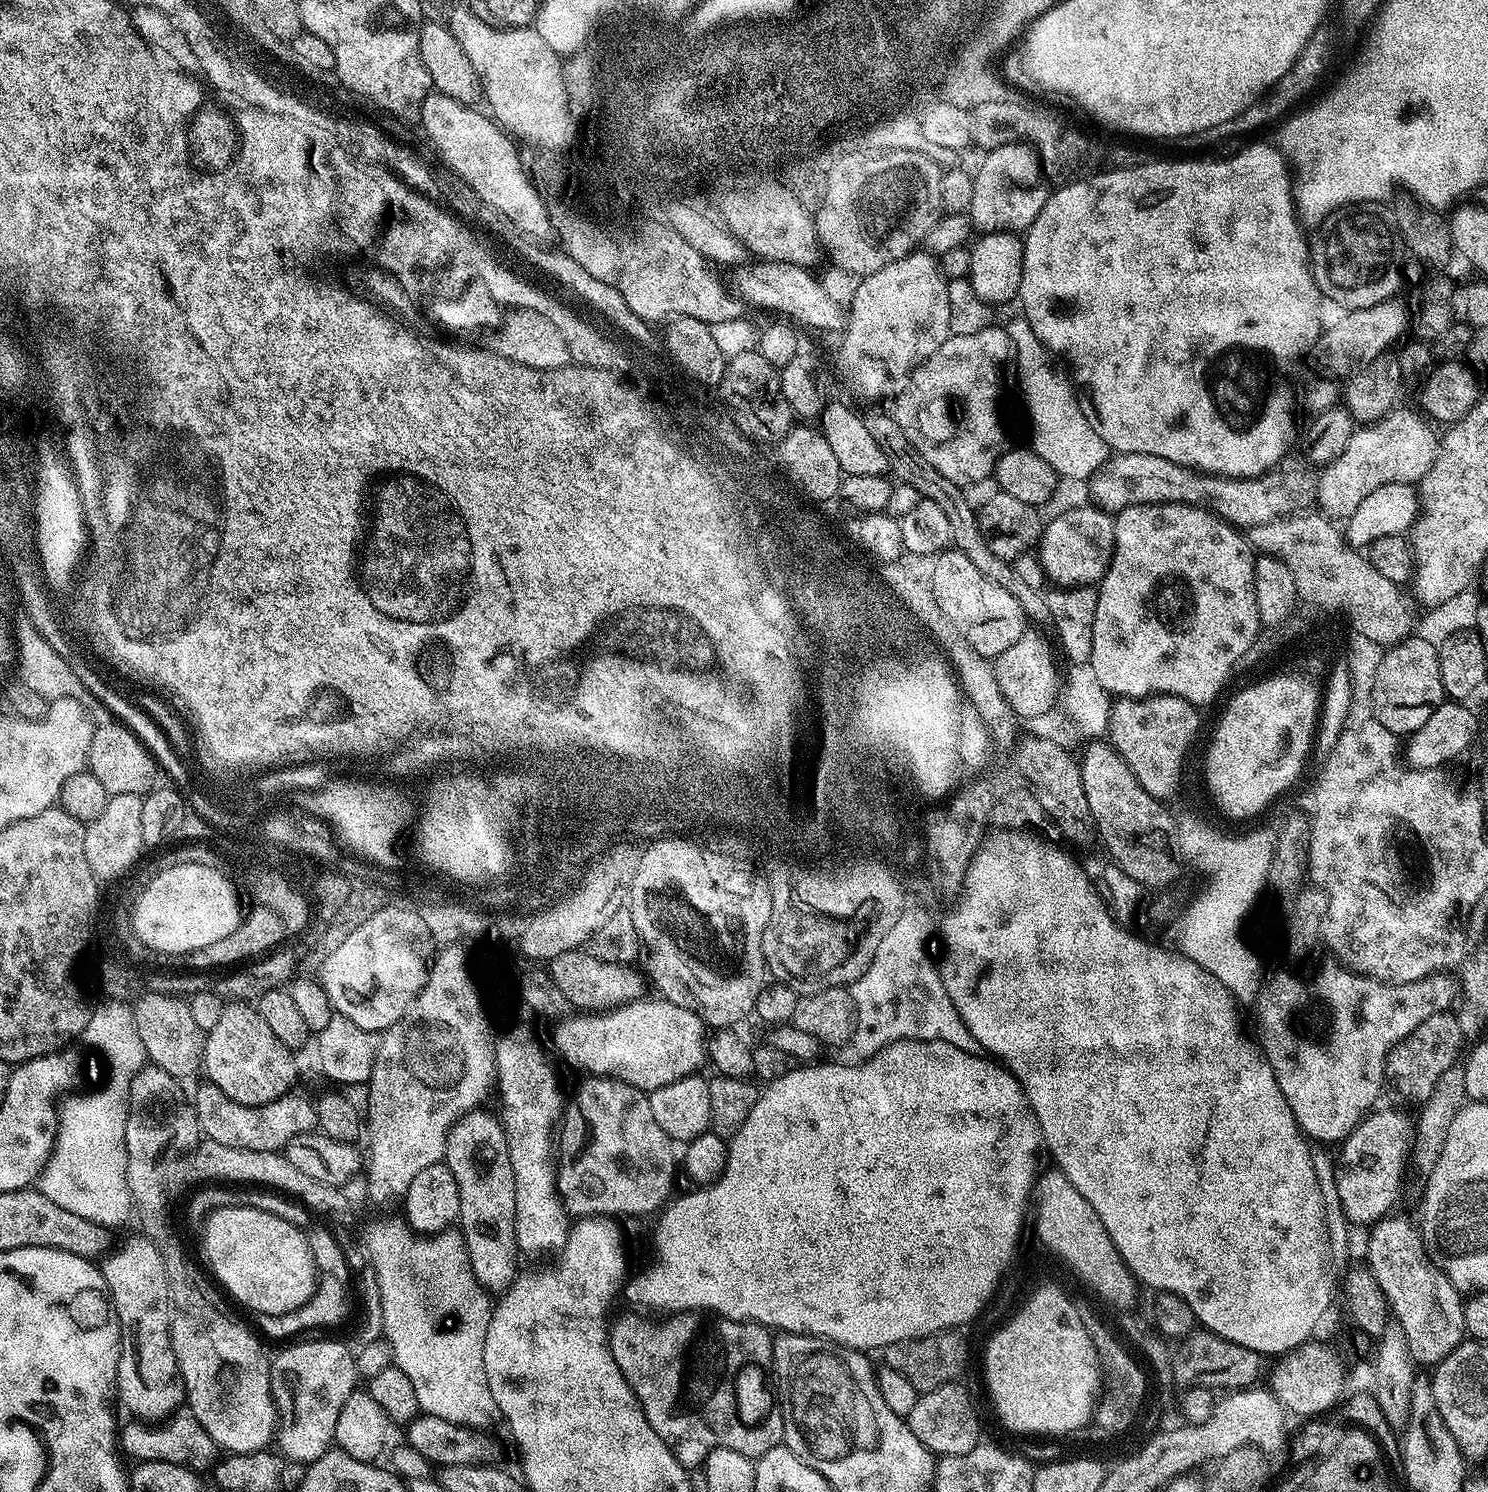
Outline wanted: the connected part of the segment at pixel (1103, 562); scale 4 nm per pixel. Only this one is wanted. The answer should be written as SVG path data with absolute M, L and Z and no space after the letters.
M1087 506L1069 510L1043 525L1038 541L1038 555L1045 577L1061 589L1087 588L1099 585L1112 563L1114 548L1113 517L1101 508Z

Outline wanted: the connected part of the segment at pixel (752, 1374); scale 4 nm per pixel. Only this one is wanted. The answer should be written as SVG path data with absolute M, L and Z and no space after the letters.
M703 1311L694 1312L674 1312L663 1317L665 1320L647 1320L644 1316L620 1316L611 1321L608 1333L608 1345L614 1354L614 1362L618 1362L618 1370L626 1378L626 1382L634 1390L642 1410L646 1414L646 1422L666 1442L666 1446L672 1452L677 1463L685 1470L699 1469L704 1463L704 1459L716 1448L726 1450L738 1450L738 1454L759 1458L766 1454L774 1446L778 1446L784 1438L784 1409L778 1406L778 1396L768 1385L770 1380L770 1369L772 1368L772 1342L773 1333L762 1324L754 1324L747 1320L727 1320L725 1316L715 1314L705 1314Z

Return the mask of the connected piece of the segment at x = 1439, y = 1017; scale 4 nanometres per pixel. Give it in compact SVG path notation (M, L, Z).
M1451 1011L1439 1012L1422 1026L1418 1026L1406 1038L1402 1038L1392 1047L1385 1064L1384 1079L1389 1089L1393 1088L1398 1095L1408 1098L1414 1106L1420 1106L1430 1098L1431 1091L1438 1083L1438 1078L1446 1070L1457 1065L1460 1047L1465 1047L1466 1041L1459 1025L1459 1018Z

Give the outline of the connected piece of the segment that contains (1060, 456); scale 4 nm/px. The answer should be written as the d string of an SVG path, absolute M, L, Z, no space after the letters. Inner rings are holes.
M1017 318L1007 321L1006 327L1014 349L1014 372L1016 368L1020 375L1020 392L1024 395L1024 404L1028 407L1029 418L1032 419L1032 451L1050 462L1057 477L1088 480L1109 460L1108 444L1102 442L1098 430L1090 426L1087 411L1083 407L1080 409L1080 400L1076 397L1077 389L1069 373L1063 367L1056 368L1057 361L1053 353L1037 338L1034 330L1030 330L1030 322Z

